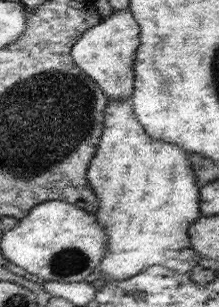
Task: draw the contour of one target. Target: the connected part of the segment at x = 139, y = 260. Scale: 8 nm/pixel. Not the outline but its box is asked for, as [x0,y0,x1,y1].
[87,98,202,281]

